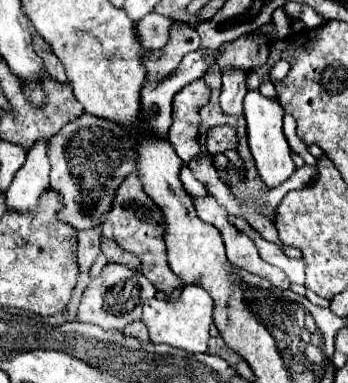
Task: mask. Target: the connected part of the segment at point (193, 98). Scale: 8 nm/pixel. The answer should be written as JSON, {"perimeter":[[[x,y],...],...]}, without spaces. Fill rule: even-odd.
{"perimeter":[[[196,79],[192,85],[184,87],[174,103],[172,103],[172,125],[168,129],[168,141],[176,149],[176,153],[190,161],[198,151],[198,127],[200,127],[200,115],[198,109],[210,101],[210,87],[204,79]]]}

